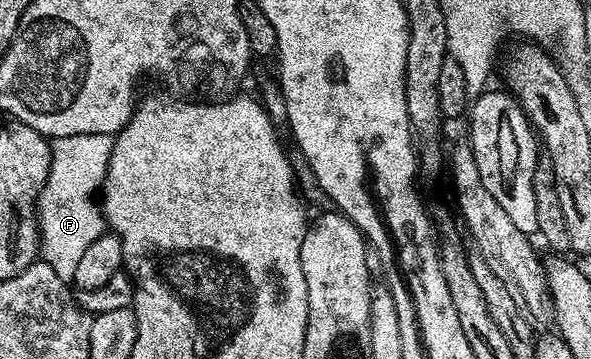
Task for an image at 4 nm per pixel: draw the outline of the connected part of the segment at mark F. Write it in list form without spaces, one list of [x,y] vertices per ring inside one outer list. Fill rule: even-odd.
[[[84,133],[60,137],[50,143],[50,172],[38,193],[36,214],[40,255],[61,279],[73,280],[83,254],[107,230],[96,196],[106,180],[106,166],[114,148],[109,135]]]

